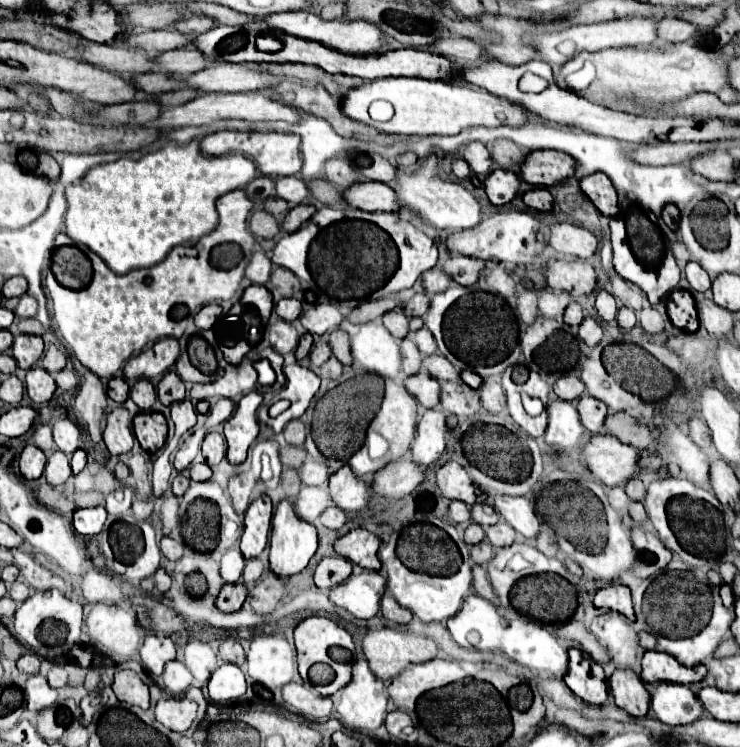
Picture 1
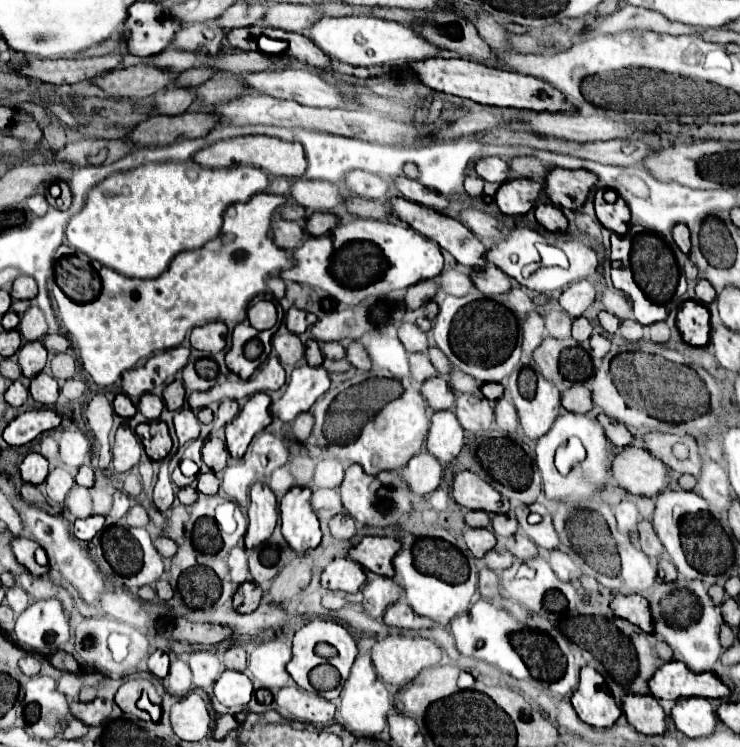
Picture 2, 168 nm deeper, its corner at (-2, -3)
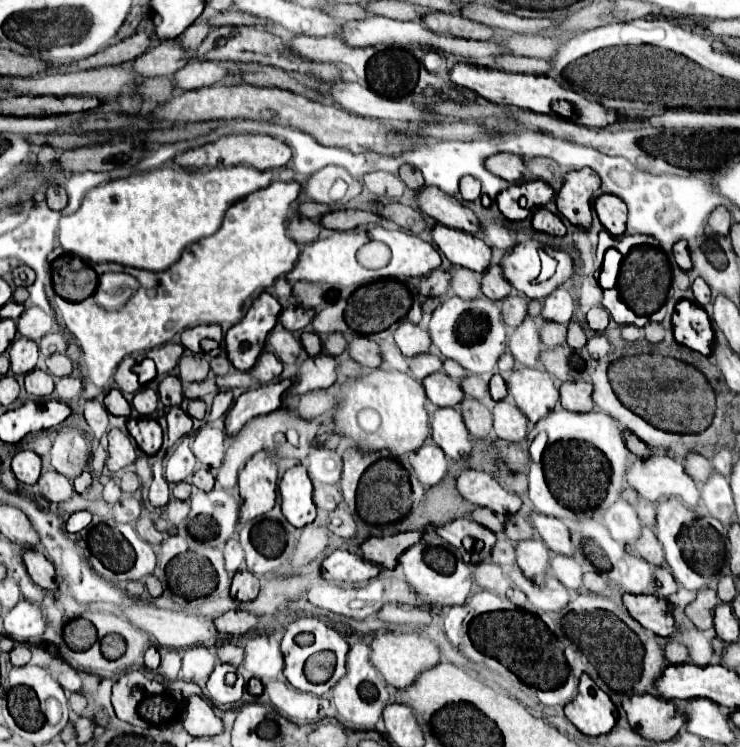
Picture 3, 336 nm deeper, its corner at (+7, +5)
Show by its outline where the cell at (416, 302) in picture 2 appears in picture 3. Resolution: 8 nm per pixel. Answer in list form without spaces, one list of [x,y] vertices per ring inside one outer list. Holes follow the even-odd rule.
[[[441,270],[429,272],[429,276],[423,278],[419,284],[419,292],[423,296],[441,296],[447,290],[449,290],[449,274]]]

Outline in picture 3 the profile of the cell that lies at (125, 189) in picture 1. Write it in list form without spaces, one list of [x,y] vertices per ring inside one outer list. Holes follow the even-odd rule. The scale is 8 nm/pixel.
[[[161,166],[109,180],[89,190],[75,214],[61,218],[59,244],[65,252],[89,262],[117,262],[143,270],[165,270],[179,260],[187,244],[215,234],[231,204],[271,182],[271,170],[261,172],[251,166],[191,170]]]

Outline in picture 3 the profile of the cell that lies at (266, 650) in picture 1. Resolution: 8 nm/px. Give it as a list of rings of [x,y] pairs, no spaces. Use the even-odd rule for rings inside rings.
[[[251,636],[245,644],[245,670],[259,680],[271,680],[283,670],[283,654],[273,636]]]

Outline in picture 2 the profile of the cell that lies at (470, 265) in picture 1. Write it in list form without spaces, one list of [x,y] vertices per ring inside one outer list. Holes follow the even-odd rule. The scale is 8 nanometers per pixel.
[[[490,264],[488,268],[484,270],[474,270],[474,284],[478,290],[482,290],[486,296],[492,296],[492,294],[504,294],[512,288],[510,284],[510,278],[498,270],[494,264]]]

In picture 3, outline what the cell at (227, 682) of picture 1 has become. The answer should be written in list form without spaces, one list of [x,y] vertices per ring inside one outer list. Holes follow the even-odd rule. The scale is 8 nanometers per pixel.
[[[217,664],[217,668],[211,672],[209,680],[207,680],[207,690],[211,694],[211,698],[219,704],[233,704],[239,702],[245,690],[245,680],[239,676],[235,686],[227,686],[225,684],[225,674],[227,672],[235,672],[235,668],[231,664]]]

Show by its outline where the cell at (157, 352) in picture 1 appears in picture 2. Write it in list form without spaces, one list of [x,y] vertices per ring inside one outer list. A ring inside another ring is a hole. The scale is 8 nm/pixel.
[[[178,346],[166,352],[154,354],[144,366],[132,368],[122,374],[122,390],[130,398],[138,398],[142,394],[156,392],[166,382],[174,380],[176,372],[180,372],[190,358],[190,348]]]

